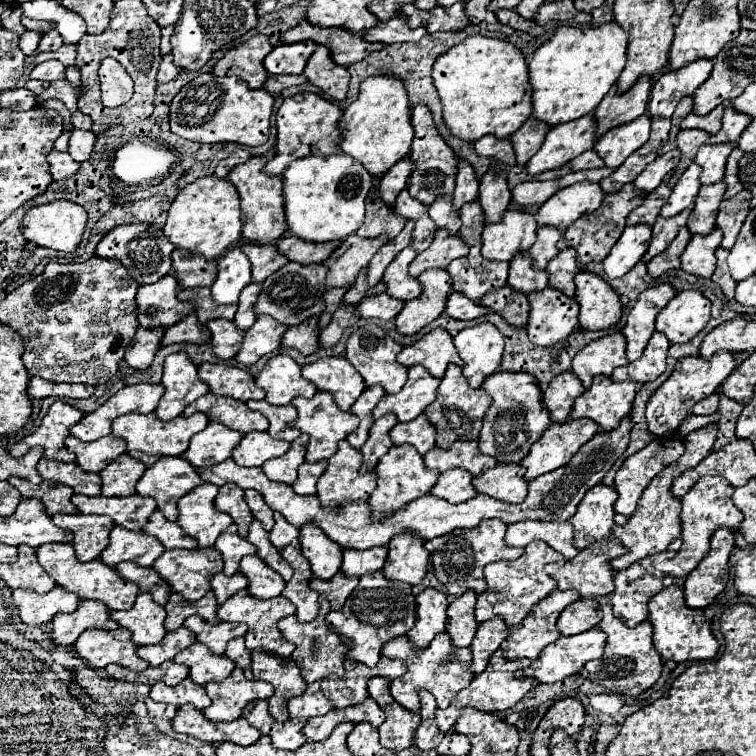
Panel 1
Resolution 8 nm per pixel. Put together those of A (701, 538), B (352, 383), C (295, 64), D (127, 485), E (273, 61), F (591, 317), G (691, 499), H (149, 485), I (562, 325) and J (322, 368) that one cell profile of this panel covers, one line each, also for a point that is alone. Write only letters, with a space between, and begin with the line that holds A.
A G
B J
C E
D
F
H
I

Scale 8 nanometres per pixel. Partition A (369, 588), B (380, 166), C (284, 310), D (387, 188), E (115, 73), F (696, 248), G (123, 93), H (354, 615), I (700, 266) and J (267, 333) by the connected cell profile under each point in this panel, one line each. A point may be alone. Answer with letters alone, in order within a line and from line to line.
A H
B
C
D
E G
F I
J

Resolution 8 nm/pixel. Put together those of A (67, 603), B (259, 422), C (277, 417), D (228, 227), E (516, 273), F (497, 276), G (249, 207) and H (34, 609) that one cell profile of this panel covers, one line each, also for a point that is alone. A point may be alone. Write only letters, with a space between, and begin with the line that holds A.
A H
B
C
D
E
F
G

